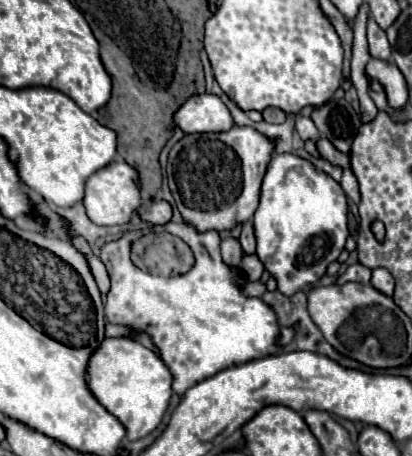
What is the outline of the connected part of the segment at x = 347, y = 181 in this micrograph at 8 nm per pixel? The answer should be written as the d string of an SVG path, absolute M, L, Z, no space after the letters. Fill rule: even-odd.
M349 168L343 170L341 188L345 190L345 194L347 194L355 204L359 204L359 188L357 188L357 180L355 180L355 174L353 174Z

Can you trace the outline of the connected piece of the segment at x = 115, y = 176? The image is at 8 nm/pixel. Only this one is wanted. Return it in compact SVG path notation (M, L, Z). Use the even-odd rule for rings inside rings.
M117 158L111 164L99 168L95 174L91 174L85 182L85 196L83 206L87 210L87 216L99 224L99 226L113 226L113 224L125 224L131 220L135 208L139 206L139 180L137 170L131 168L125 160Z

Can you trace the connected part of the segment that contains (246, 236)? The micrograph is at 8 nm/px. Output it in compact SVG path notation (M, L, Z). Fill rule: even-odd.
M251 222L243 224L239 242L241 242L241 248L245 254L255 254L255 236L253 236L253 224Z

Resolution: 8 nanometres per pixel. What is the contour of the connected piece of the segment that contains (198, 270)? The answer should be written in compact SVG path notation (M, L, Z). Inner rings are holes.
M170 222L166 230L179 236L185 244L191 244L195 264L191 272L183 276L163 278L139 270L129 258L131 236L127 234L119 240L105 242L99 250L99 258L111 276L111 292L105 304L109 322L151 336L161 352L161 360L173 374L173 392L181 396L187 388L223 368L275 352L279 326L275 312L261 298L245 298L241 294L233 270L221 260L221 238L217 232L199 234L186 222Z

